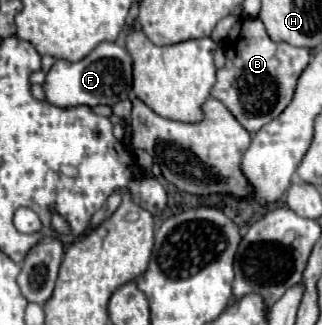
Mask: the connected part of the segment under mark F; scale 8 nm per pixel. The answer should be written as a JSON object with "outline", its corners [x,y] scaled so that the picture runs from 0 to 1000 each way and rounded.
{"outline":[[[320,129],[245,191],[177,185],[146,228],[140,283],[146,283],[146,314],[171,326],[239,326],[239,320],[351,326],[357,314],[388,308],[401,295],[407,252],[413,246],[407,246],[401,160],[382,142],[363,142],[357,129]]]}

